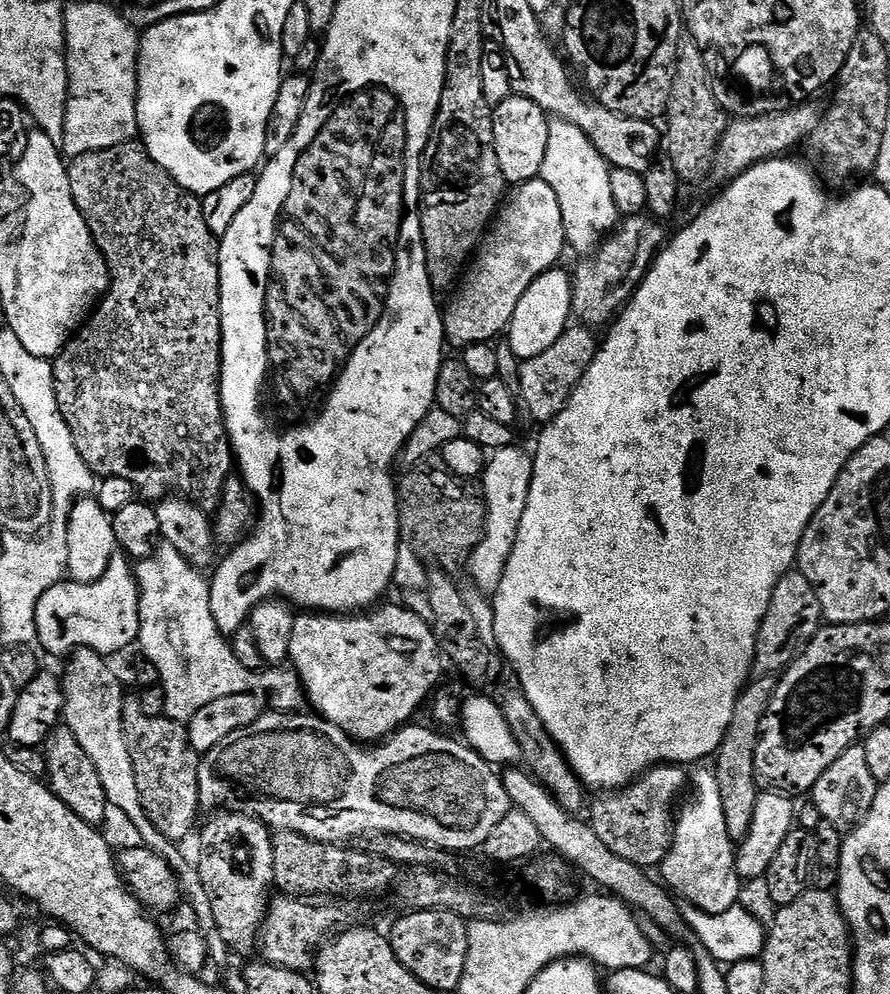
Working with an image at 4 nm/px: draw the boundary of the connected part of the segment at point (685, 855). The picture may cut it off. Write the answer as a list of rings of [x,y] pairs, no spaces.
[[[708,766],[697,767],[697,772],[691,773],[690,795],[679,805],[672,830],[672,845],[658,872],[661,872],[659,875],[663,883],[677,897],[704,913],[716,915],[738,904],[742,881],[736,872],[737,845],[722,810],[722,790],[718,790],[715,771],[711,767],[704,767]]]

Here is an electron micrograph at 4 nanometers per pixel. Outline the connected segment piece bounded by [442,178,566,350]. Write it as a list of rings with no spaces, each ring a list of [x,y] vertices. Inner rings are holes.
[[[542,178],[528,180],[525,184],[517,184],[507,193],[506,199],[501,203],[489,229],[484,233],[484,238],[480,242],[479,248],[476,249],[474,255],[471,257],[470,263],[467,265],[466,271],[462,276],[462,283],[459,285],[460,293],[452,300],[452,305],[449,308],[443,309],[442,315],[444,317],[444,335],[447,343],[452,344],[457,350],[469,348],[471,344],[487,344],[495,341],[495,336],[505,331],[508,325],[512,323],[514,318],[514,310],[518,310],[518,302],[522,302],[522,294],[526,294],[526,290],[530,290],[532,283],[538,279],[543,272],[553,271],[557,267],[556,264],[560,260],[560,255],[566,252],[566,237],[564,234],[564,219],[562,218],[562,206],[558,206],[558,194],[554,194],[547,182]]]

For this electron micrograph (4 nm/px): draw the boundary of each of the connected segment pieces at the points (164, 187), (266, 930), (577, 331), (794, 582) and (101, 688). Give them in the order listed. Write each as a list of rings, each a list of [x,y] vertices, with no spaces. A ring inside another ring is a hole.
[[[136,140],[71,157],[68,177],[74,190],[74,202],[78,210],[82,210],[110,273],[108,291],[98,307],[54,360],[57,400],[62,414],[67,417],[77,448],[97,477],[125,479],[149,501],[159,501],[169,494],[179,494],[193,502],[215,501],[224,491],[228,477],[233,475],[234,453],[228,430],[224,427],[224,407],[220,405],[220,246],[210,226],[206,226],[201,197],[186,191],[162,165],[154,162],[143,143]]]
[[[283,894],[277,897],[269,903],[268,916],[260,929],[258,952],[264,955],[261,957],[267,963],[307,973],[315,965],[322,945],[341,927],[339,924],[344,920],[344,912],[336,902],[313,902],[308,898]]]
[[[569,326],[560,335],[558,342],[554,342],[554,346],[542,350],[542,354],[523,361],[519,365],[520,392],[518,390],[518,396],[522,404],[522,399],[524,399],[524,404],[534,419],[547,422],[554,419],[564,409],[578,382],[586,374],[590,362],[594,362],[596,357],[598,336],[596,340],[592,332],[595,331],[588,326]]]
[[[789,570],[780,579],[778,586],[774,586],[770,606],[760,623],[756,639],[755,671],[762,676],[783,673],[821,627],[820,603],[814,586],[799,570]]]
[[[90,648],[74,650],[67,662],[68,664],[60,676],[61,688],[64,691],[62,718],[65,727],[69,728],[74,736],[78,738],[79,745],[85,750],[90,760],[94,762],[95,769],[98,770],[98,776],[102,781],[103,792],[107,796],[108,804],[116,806],[116,808],[123,810],[128,815],[128,818],[140,833],[143,847],[150,849],[152,853],[158,854],[164,860],[175,861],[174,858],[178,854],[179,845],[175,841],[164,838],[163,834],[151,823],[141,802],[140,794],[138,794],[134,766],[124,728],[123,704],[126,691],[122,688],[119,676],[112,670],[109,665],[110,662],[105,657]]]

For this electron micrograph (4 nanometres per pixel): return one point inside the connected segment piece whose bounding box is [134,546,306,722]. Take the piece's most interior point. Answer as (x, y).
(178, 635)

